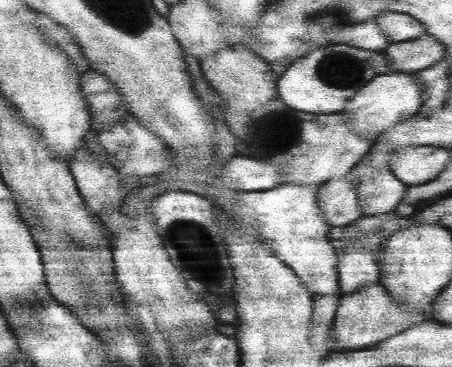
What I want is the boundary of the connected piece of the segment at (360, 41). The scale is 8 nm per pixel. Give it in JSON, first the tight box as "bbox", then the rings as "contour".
{"bbox":[326,21,392,51],"contour":[[[366,21],[360,25],[352,25],[352,27],[342,27],[342,29],[336,27],[334,31],[328,31],[326,38],[372,51],[387,48],[392,42],[382,34],[380,26],[374,21]]]}

